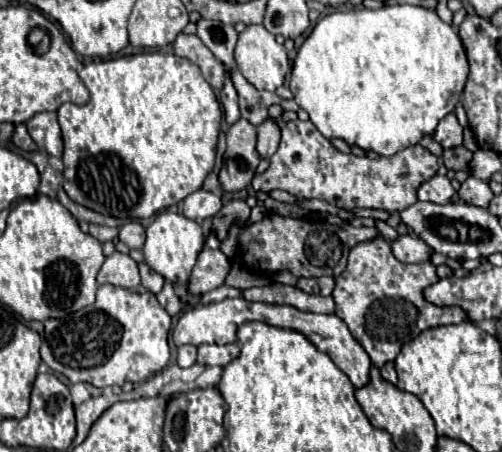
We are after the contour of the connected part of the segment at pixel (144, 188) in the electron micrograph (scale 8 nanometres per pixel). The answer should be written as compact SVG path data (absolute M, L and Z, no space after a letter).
M148 51L140 54L130 55L130 57L118 57L110 61L92 61L84 65L84 69L78 72L80 79L90 91L90 101L88 105L74 105L74 103L64 103L58 109L58 123L62 127L62 139L64 139L64 187L66 193L72 201L98 211L102 215L112 215L112 217L130 217L130 219L150 219L158 211L178 205L184 197L190 193L198 191L206 179L206 175L214 169L214 159L216 159L216 147L218 147L218 133L220 133L220 121L222 121L222 109L220 103L212 91L212 87L204 81L198 65L190 63L188 59L176 57L173 53L161 53L158 51Z

